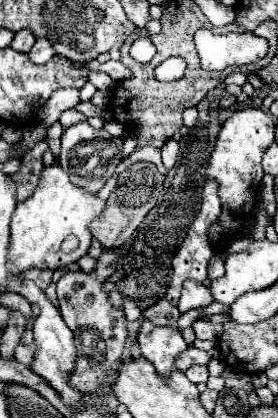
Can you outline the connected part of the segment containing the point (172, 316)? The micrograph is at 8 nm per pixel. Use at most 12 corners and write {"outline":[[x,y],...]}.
{"outline":[[160,299],[142,311],[154,325],[176,327],[178,307]]}

